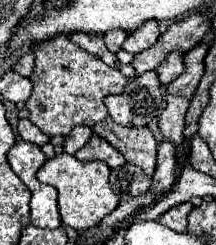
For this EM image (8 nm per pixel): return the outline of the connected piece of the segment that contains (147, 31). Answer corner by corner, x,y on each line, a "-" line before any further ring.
146,20
140,28
136,28
134,32
128,34
122,48
130,54
138,54
138,52
144,52
146,48
150,48
158,38
160,38
158,24
154,20

